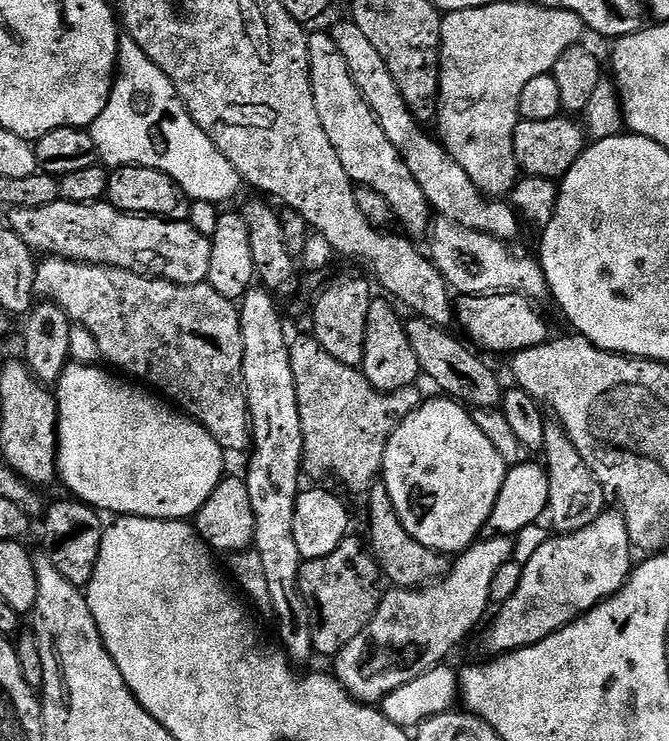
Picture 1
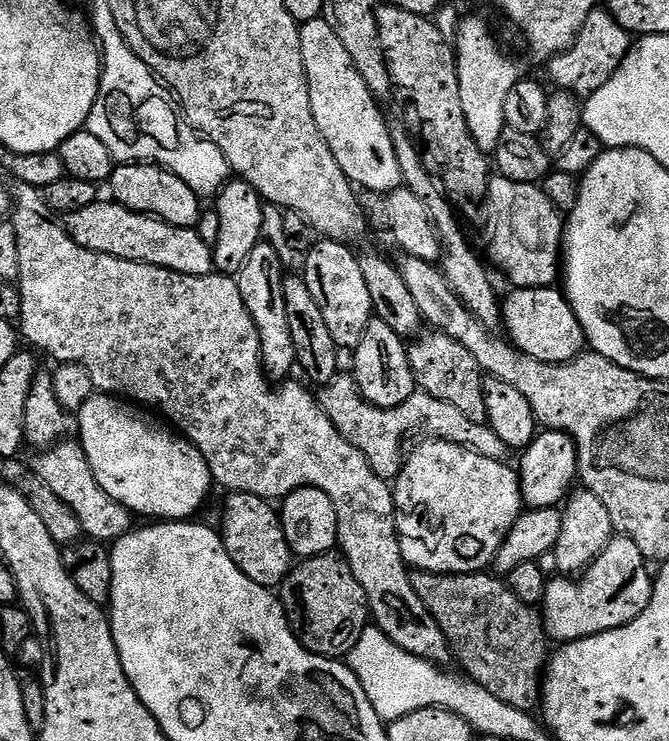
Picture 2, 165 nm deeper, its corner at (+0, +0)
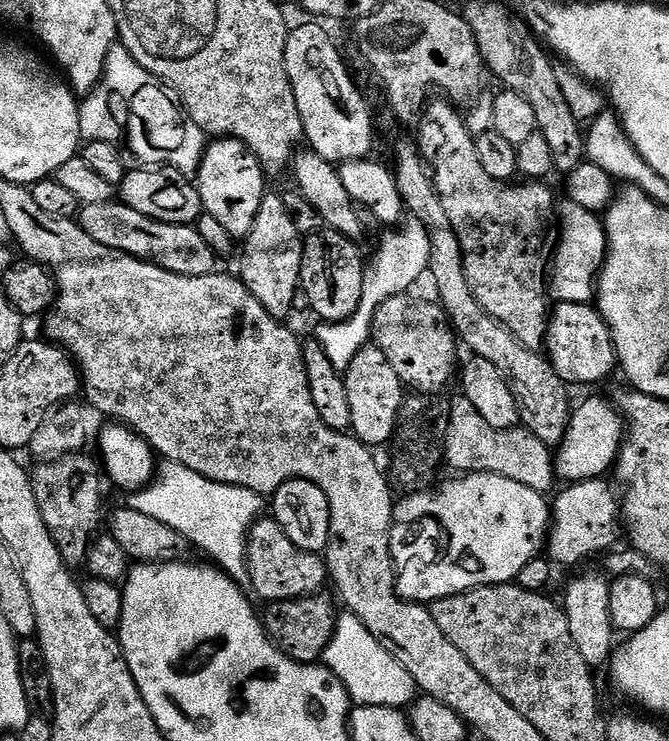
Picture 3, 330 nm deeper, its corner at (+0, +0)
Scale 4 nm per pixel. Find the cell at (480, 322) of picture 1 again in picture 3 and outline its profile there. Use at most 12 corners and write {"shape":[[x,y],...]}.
{"shape":[[557,303],[546,355],[569,386],[618,368],[608,323],[592,304]]}

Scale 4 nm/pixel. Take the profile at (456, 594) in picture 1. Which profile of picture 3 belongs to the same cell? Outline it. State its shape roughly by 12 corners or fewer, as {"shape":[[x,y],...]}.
{"shape":[[601,478],[554,500],[546,545],[553,565],[617,547],[622,504]]}

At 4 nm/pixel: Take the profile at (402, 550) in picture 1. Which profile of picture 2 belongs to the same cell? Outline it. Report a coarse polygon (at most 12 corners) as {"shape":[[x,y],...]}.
{"shape":[[487,571],[412,572],[463,675],[532,712],[550,641]]}

